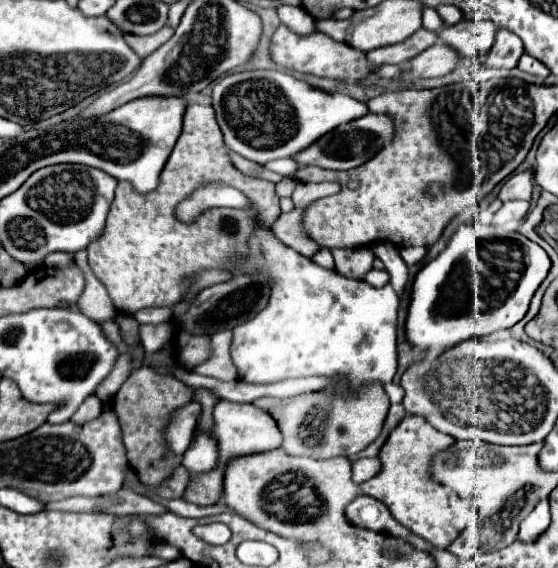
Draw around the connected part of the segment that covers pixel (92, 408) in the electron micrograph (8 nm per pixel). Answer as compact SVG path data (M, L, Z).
M89 396L89 398L81 404L79 412L71 416L71 422L73 422L73 424L85 424L85 422L95 420L101 412L103 412L103 402L101 402L97 396Z

